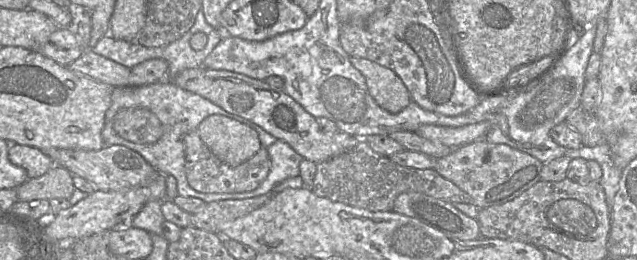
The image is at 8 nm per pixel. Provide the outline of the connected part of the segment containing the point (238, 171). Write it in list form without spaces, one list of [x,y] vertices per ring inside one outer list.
[[[196,130],[183,137],[185,148],[185,170],[189,185],[201,193],[240,193],[255,190],[267,177],[271,162],[267,148],[261,149],[249,160],[230,166],[219,160],[201,140]]]

